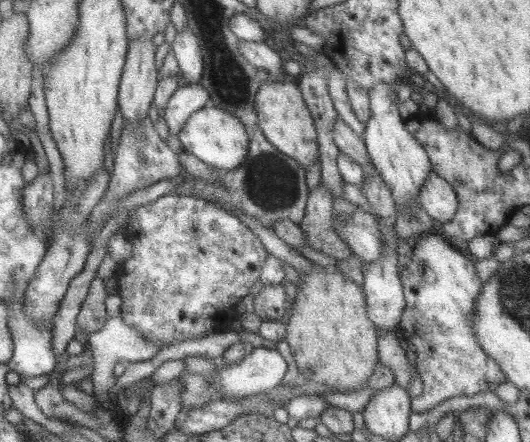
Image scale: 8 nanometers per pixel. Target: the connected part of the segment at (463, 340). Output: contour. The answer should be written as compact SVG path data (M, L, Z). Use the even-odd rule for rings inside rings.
M436 234L415 237L411 245L412 262L399 272L405 297L405 309L400 323L403 336L416 355L417 372L423 382L422 393L411 400L413 413L420 414L452 397L474 396L476 393L492 391L495 384L502 384L507 378L500 365L480 348L473 332L473 314L483 284L476 274L475 261L468 255L464 256L455 243Z

